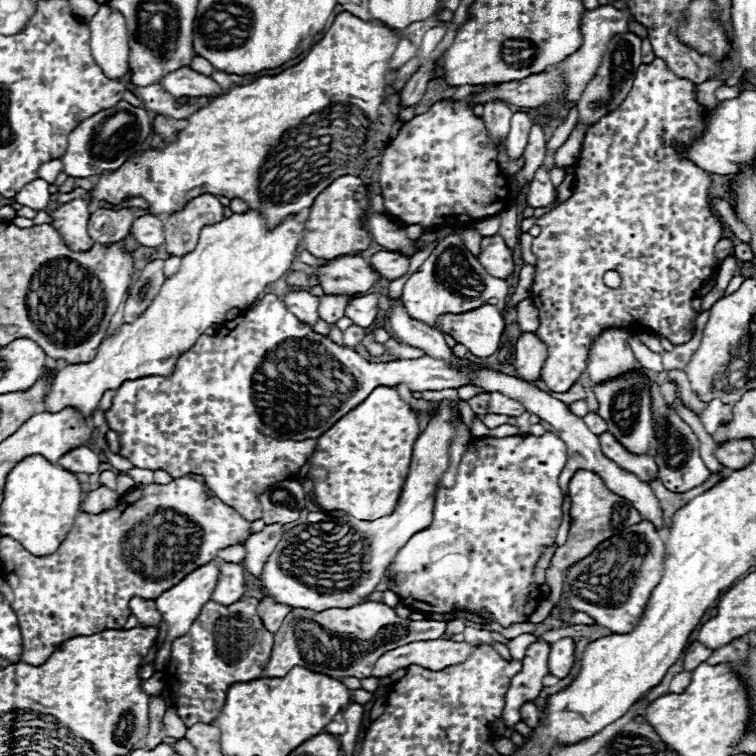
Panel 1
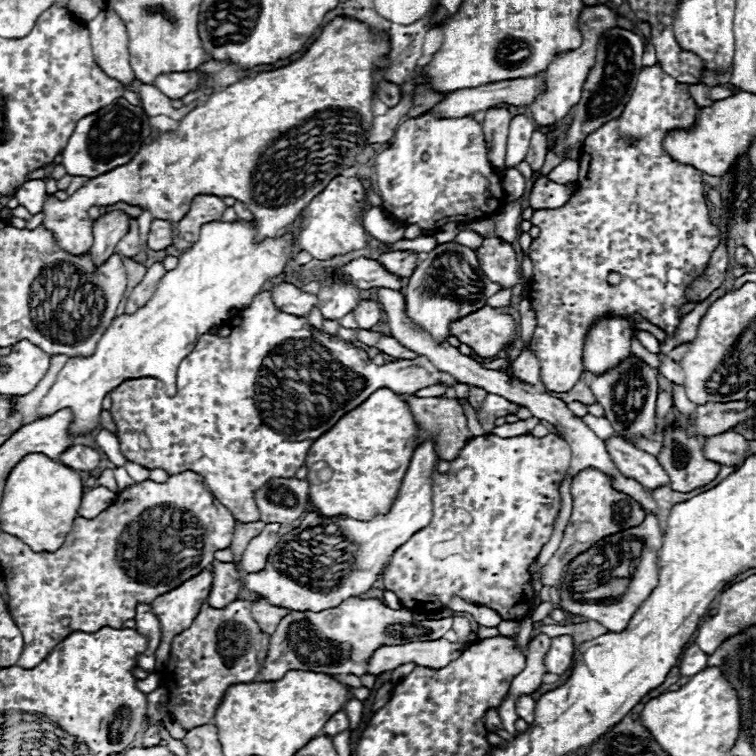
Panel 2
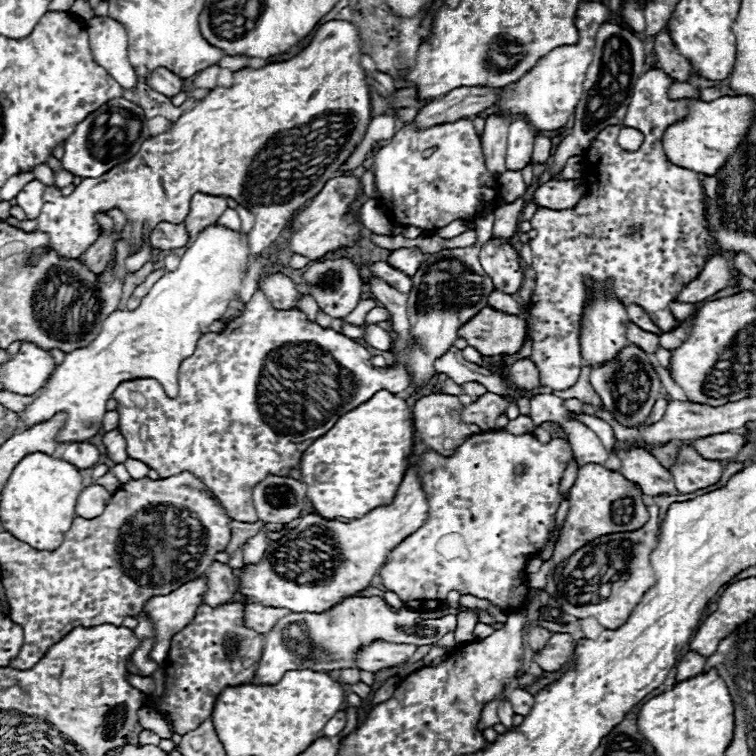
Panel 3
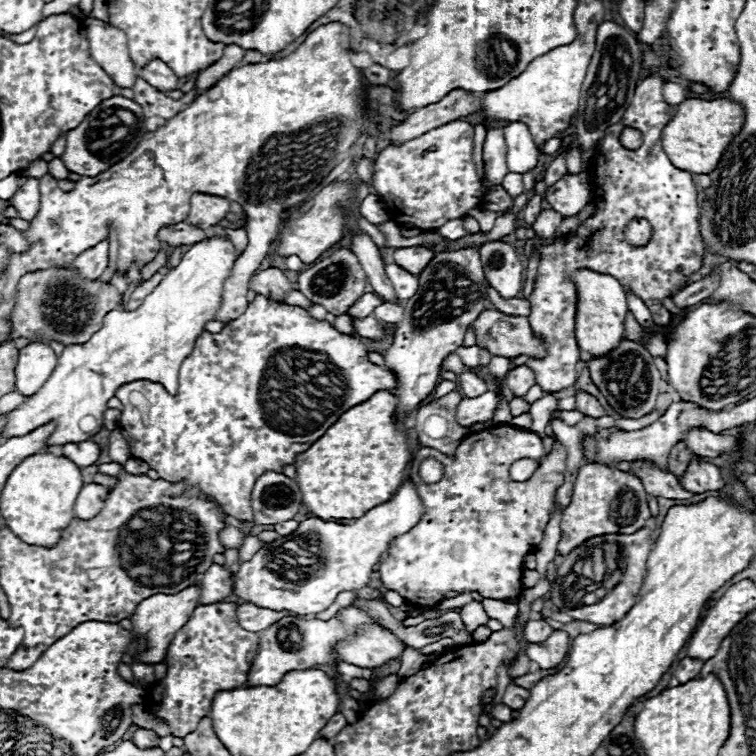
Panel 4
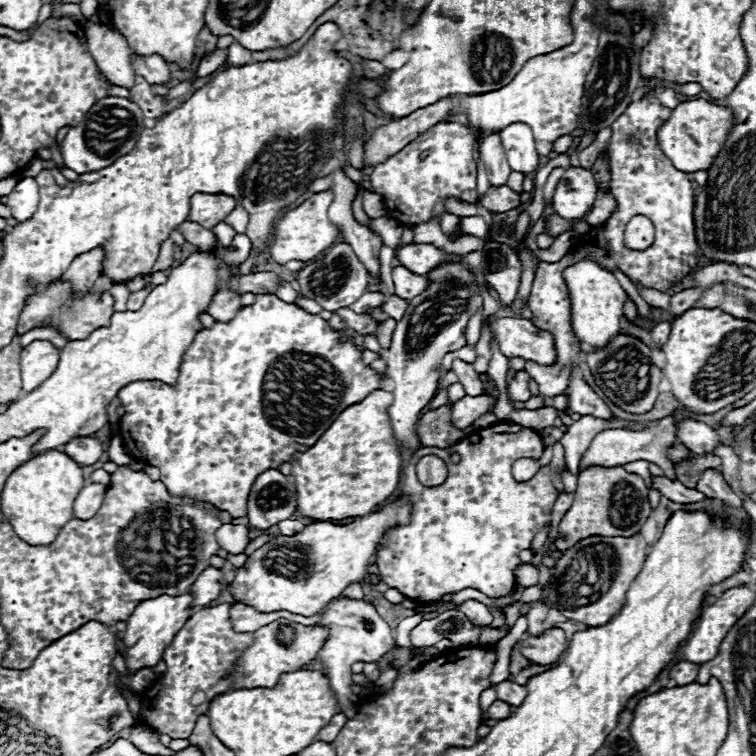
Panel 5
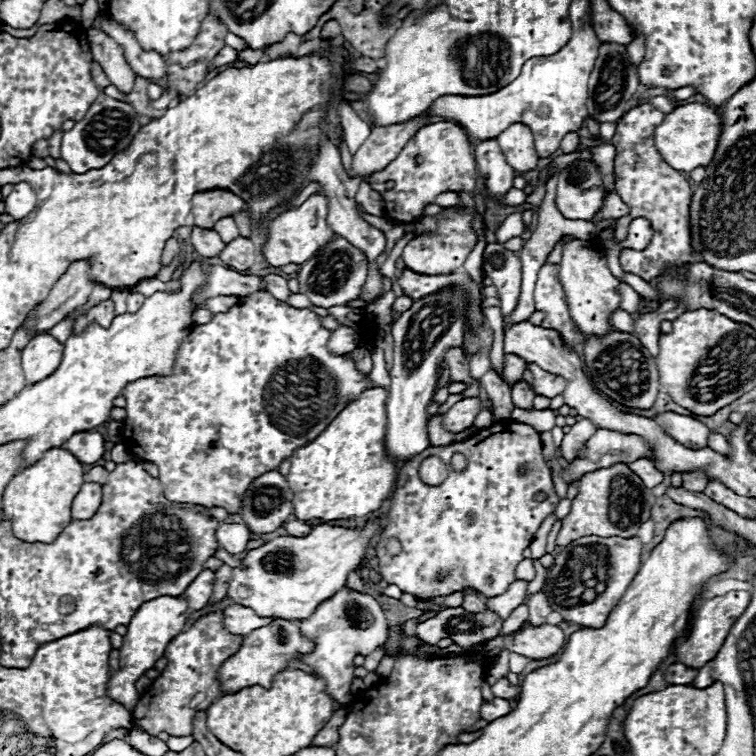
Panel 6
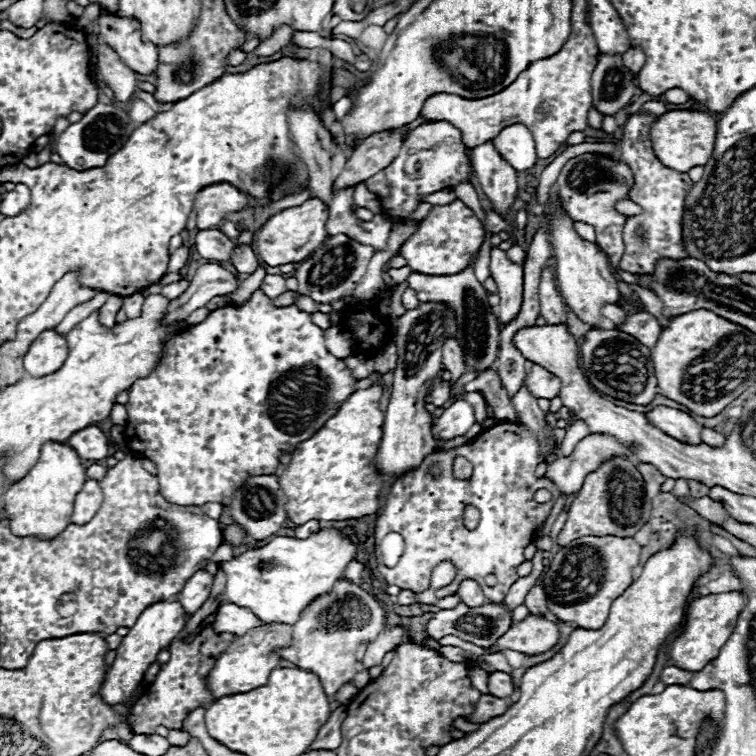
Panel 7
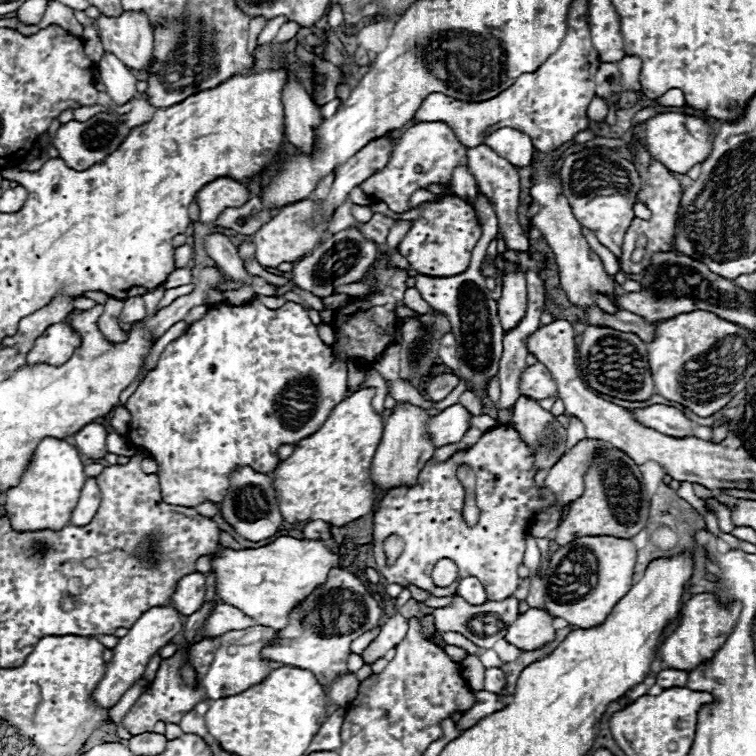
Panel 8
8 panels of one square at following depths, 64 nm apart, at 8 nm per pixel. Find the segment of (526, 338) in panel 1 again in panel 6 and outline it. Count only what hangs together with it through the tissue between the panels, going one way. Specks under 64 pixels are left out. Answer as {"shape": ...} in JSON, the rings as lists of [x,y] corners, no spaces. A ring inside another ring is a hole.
{"shape":[[[522,380],[518,382],[514,388],[512,388],[512,402],[516,408],[522,408],[522,410],[534,410],[532,402],[534,402],[534,392],[530,390],[530,386]]]}

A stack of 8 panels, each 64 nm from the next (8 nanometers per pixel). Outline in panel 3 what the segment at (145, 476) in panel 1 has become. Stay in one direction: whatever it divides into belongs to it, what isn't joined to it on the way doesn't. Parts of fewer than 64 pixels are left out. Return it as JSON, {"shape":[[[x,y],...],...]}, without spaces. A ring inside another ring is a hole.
{"shape":[[[128,458],[128,460],[124,462],[124,466],[126,466],[126,470],[128,470],[128,474],[130,474],[132,478],[144,478],[144,476],[148,474],[148,470],[150,470],[144,462],[132,460],[132,458]]]}

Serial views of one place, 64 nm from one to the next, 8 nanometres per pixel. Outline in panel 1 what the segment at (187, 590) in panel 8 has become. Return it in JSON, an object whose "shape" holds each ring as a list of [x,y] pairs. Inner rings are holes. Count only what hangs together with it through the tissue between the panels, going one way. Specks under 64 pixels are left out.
{"shape":[[[218,562],[220,574],[212,592],[212,600],[216,604],[228,606],[236,600],[240,600],[246,592],[246,578],[244,578],[244,566],[232,564],[232,562]]]}

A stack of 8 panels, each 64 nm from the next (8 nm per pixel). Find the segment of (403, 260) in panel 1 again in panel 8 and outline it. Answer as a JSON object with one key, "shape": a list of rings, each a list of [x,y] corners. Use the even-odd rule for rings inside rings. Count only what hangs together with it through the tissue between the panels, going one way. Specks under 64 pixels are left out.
{"shape":[[[446,194],[434,202],[420,204],[420,216],[412,220],[412,228],[398,244],[398,252],[408,260],[412,270],[424,276],[456,276],[470,266],[472,250],[480,236],[482,228],[474,208],[458,196]]]}

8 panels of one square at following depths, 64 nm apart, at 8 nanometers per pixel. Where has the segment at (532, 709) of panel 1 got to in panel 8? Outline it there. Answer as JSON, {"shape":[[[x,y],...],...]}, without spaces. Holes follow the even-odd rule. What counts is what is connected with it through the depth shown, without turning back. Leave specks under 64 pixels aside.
{"shape":[[[486,668],[484,670],[484,690],[500,694],[504,686],[504,672],[500,668]]]}

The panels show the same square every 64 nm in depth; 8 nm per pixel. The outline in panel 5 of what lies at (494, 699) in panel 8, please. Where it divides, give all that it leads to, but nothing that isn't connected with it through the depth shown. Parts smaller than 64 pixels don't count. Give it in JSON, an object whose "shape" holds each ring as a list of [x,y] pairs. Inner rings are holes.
{"shape":[[[498,700],[486,710],[486,714],[488,714],[488,718],[492,718],[492,720],[500,720],[500,718],[508,718],[510,714],[512,714],[512,708],[510,708],[510,704],[498,704]]]}

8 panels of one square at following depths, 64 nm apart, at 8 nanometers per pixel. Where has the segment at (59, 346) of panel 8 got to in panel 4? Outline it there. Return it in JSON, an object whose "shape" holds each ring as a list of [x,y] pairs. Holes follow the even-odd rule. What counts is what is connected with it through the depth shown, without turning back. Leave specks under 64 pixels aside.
{"shape":[[[32,342],[18,354],[16,364],[16,390],[22,396],[30,396],[50,378],[56,368],[58,356],[44,342]]]}

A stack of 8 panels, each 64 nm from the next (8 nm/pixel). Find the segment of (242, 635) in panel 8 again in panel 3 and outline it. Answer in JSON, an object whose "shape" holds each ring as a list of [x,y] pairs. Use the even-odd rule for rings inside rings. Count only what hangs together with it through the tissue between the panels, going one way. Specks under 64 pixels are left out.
{"shape":[[[350,596],[342,604],[322,614],[288,614],[266,634],[266,644],[258,668],[254,672],[254,684],[276,684],[288,670],[316,670],[330,672],[338,668],[350,668],[354,664],[354,652],[364,648],[376,638],[400,644],[434,644],[444,634],[456,630],[456,614],[446,614],[436,620],[422,620],[416,626],[404,626],[404,612],[392,612],[380,596],[362,598]]]}

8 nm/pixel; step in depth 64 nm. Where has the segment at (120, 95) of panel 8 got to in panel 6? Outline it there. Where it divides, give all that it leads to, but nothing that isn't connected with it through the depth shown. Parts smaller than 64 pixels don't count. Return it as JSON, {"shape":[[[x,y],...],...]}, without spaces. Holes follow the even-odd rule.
{"shape":[[[90,28],[86,32],[86,36],[88,36],[88,44],[90,44],[90,52],[92,52],[94,60],[102,66],[102,70],[108,76],[108,80],[112,82],[112,86],[116,86],[124,94],[130,94],[134,88],[134,82],[136,82],[136,74],[128,66],[124,54],[122,54],[122,48],[98,28]]]}

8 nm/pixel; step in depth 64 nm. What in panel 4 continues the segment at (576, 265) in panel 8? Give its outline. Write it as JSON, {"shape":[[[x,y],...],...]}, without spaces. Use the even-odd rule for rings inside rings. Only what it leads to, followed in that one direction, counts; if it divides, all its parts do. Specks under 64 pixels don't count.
{"shape":[[[574,270],[572,282],[576,288],[578,304],[576,304],[576,340],[580,350],[586,350],[590,356],[604,356],[606,352],[614,350],[618,342],[624,338],[624,316],[626,316],[626,294],[616,278],[610,274],[600,274],[594,270]]]}

